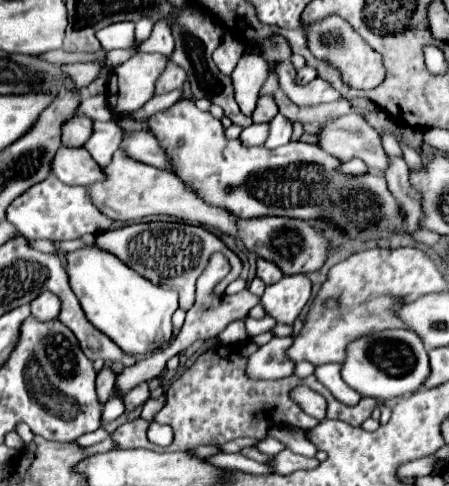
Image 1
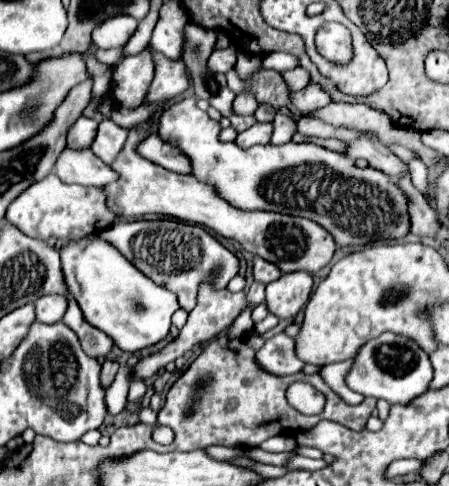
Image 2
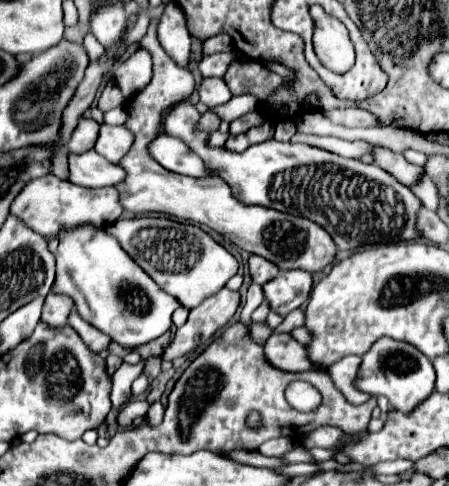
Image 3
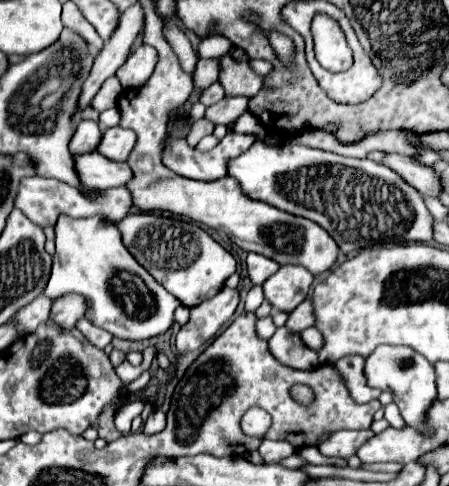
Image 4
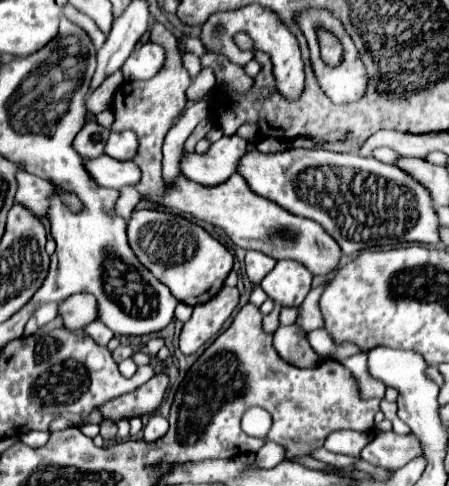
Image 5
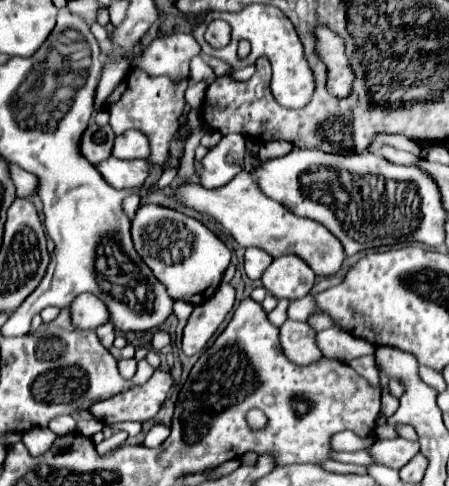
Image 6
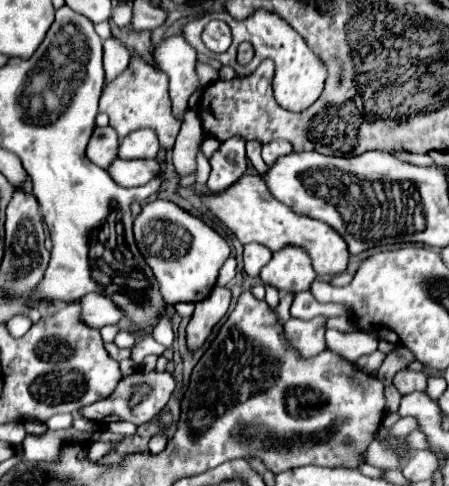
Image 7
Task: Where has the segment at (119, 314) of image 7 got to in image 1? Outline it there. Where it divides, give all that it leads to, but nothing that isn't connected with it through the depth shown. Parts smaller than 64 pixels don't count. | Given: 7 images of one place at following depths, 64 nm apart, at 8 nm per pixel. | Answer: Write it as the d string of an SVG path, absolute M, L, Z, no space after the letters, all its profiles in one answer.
M44 292L40 294L36 300L32 300L30 304L32 308L32 316L40 322L48 322L48 320L56 320L62 308L62 302L58 296L54 296L52 292Z

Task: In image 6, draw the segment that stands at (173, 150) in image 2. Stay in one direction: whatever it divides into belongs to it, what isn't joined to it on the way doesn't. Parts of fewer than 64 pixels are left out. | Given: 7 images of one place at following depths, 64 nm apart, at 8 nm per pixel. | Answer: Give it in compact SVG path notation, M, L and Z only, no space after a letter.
M228 134L220 140L220 144L202 160L202 176L200 184L204 188L220 188L228 184L236 174L244 170L244 158L246 158L246 146L244 136L240 134Z

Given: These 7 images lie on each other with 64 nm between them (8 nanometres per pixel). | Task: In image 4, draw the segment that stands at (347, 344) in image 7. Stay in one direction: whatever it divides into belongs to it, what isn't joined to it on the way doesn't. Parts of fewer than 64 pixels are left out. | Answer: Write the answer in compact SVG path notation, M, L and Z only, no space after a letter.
M308 328L302 332L302 340L306 346L310 346L312 350L320 350L324 346L324 336L318 332L318 328Z

